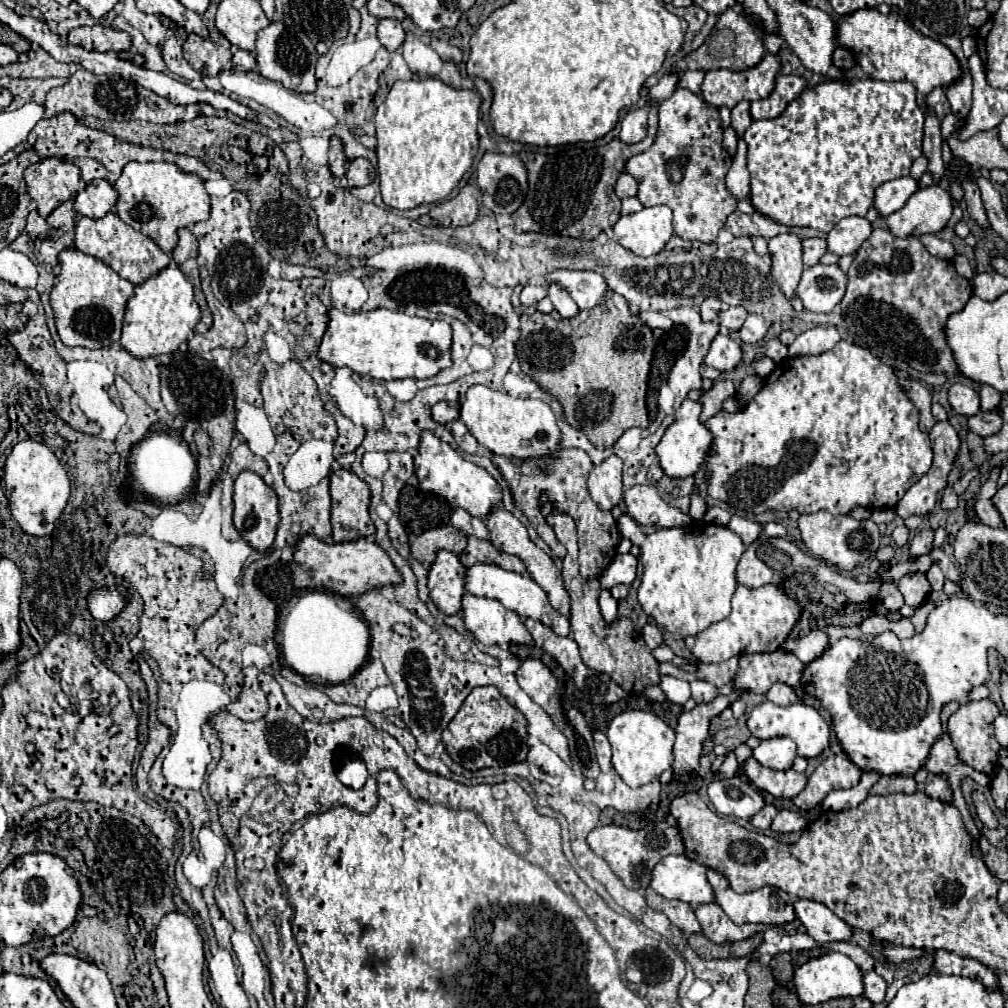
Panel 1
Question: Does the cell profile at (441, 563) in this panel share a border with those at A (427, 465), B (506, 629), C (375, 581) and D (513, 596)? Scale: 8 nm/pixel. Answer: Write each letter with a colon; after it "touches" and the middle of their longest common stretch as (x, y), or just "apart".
A: apart
B: touches (461, 603)
C: apart
D: touches (464, 581)

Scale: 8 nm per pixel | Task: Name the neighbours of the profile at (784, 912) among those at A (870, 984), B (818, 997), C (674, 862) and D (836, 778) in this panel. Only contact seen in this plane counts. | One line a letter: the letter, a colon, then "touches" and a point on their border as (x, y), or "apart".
A: apart
B: apart
C: touches (711, 885)
D: apart

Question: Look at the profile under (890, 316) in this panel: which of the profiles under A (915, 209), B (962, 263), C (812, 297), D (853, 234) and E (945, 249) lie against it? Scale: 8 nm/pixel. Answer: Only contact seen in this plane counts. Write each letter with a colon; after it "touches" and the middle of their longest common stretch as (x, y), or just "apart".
A: touches (901, 237)
B: touches (959, 272)
C: touches (845, 288)
D: touches (864, 241)
E: touches (931, 252)

